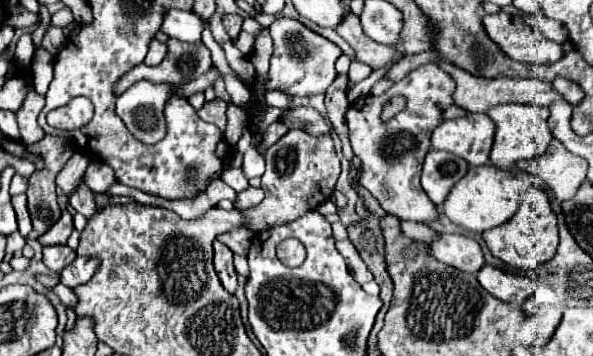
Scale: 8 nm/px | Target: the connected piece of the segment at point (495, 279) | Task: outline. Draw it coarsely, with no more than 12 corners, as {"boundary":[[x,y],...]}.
{"boundary":[[492,265],[478,271],[490,295],[520,307],[536,289],[530,277]]}

